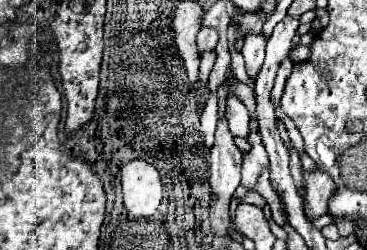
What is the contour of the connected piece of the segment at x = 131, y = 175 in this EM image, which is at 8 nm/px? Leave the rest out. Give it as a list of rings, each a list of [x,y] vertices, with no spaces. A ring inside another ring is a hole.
[[[134,159],[122,167],[124,207],[138,217],[152,215],[162,201],[162,181],[154,165]]]

